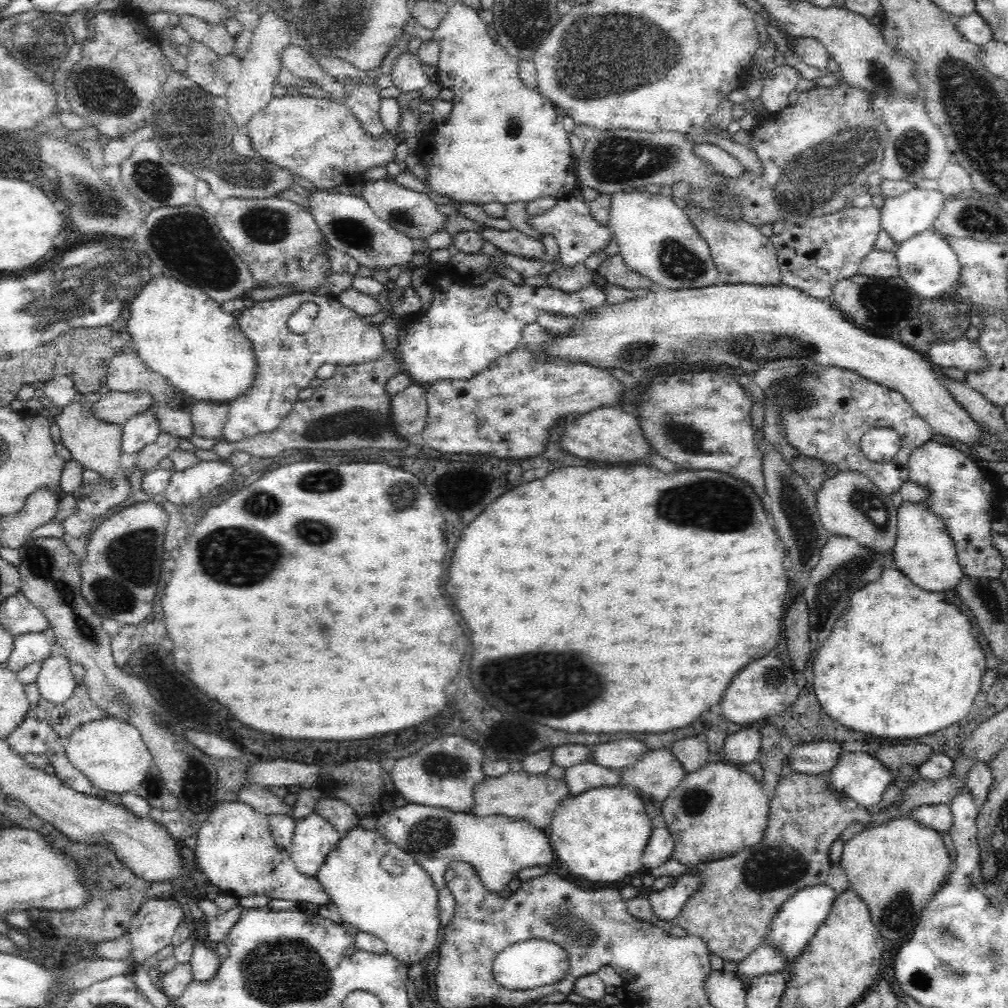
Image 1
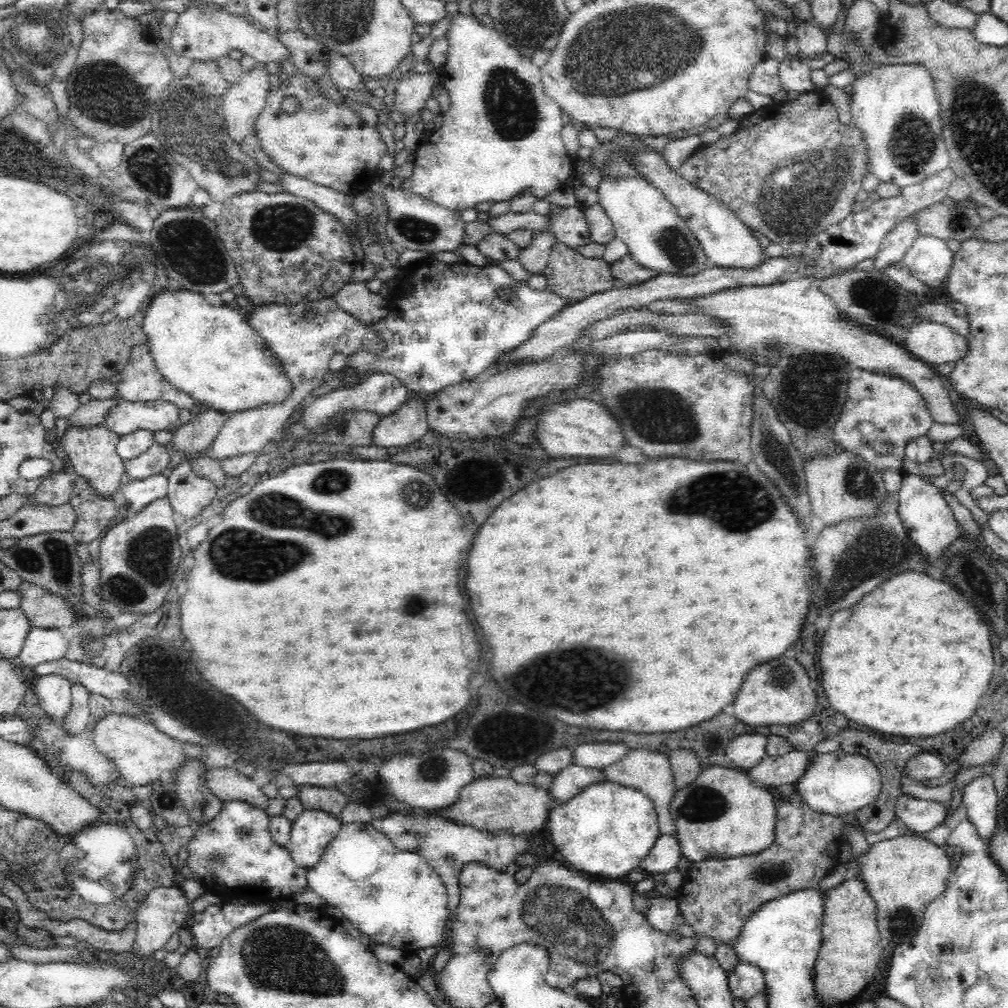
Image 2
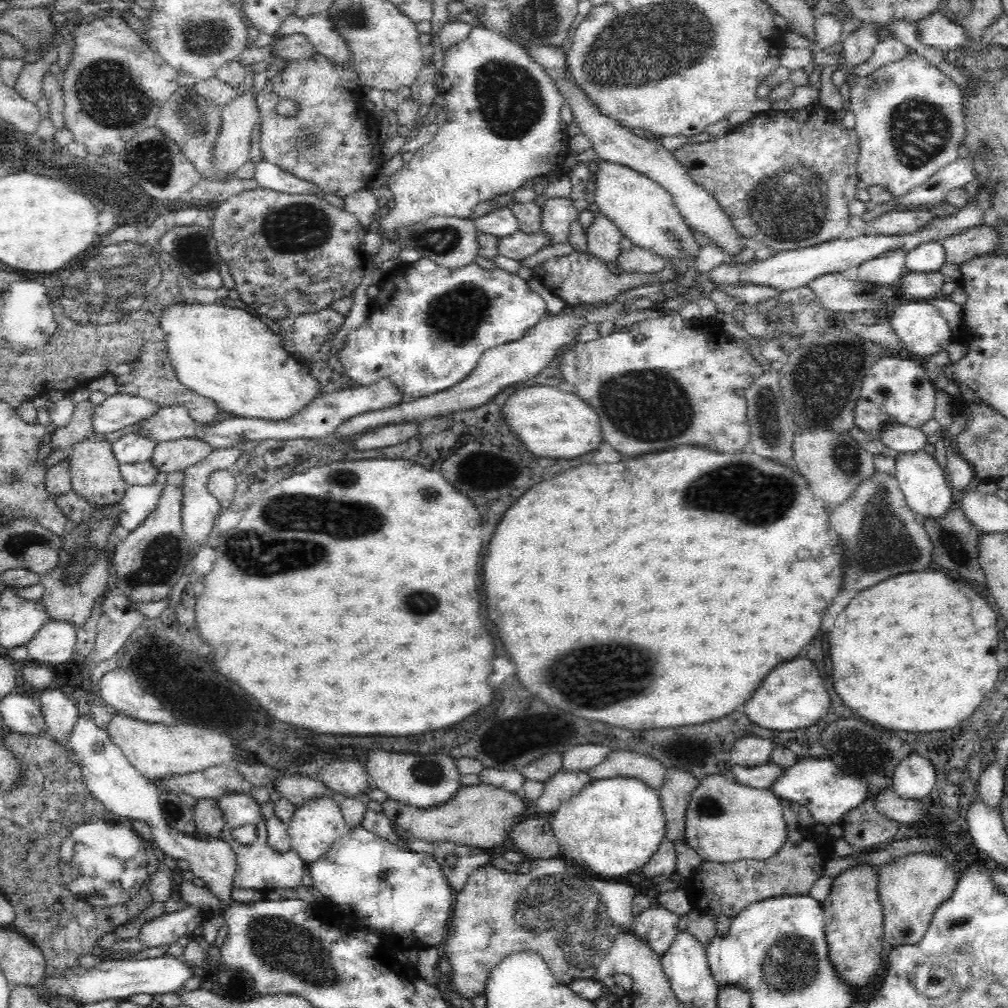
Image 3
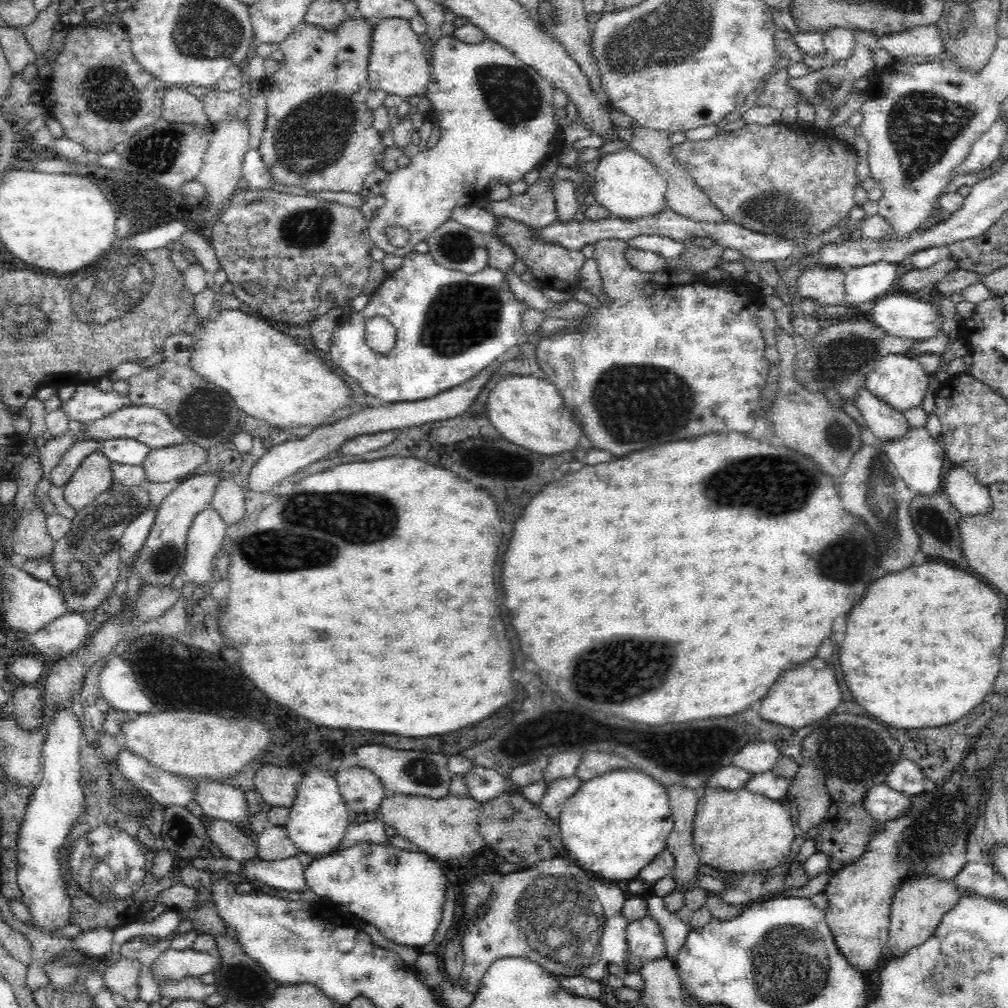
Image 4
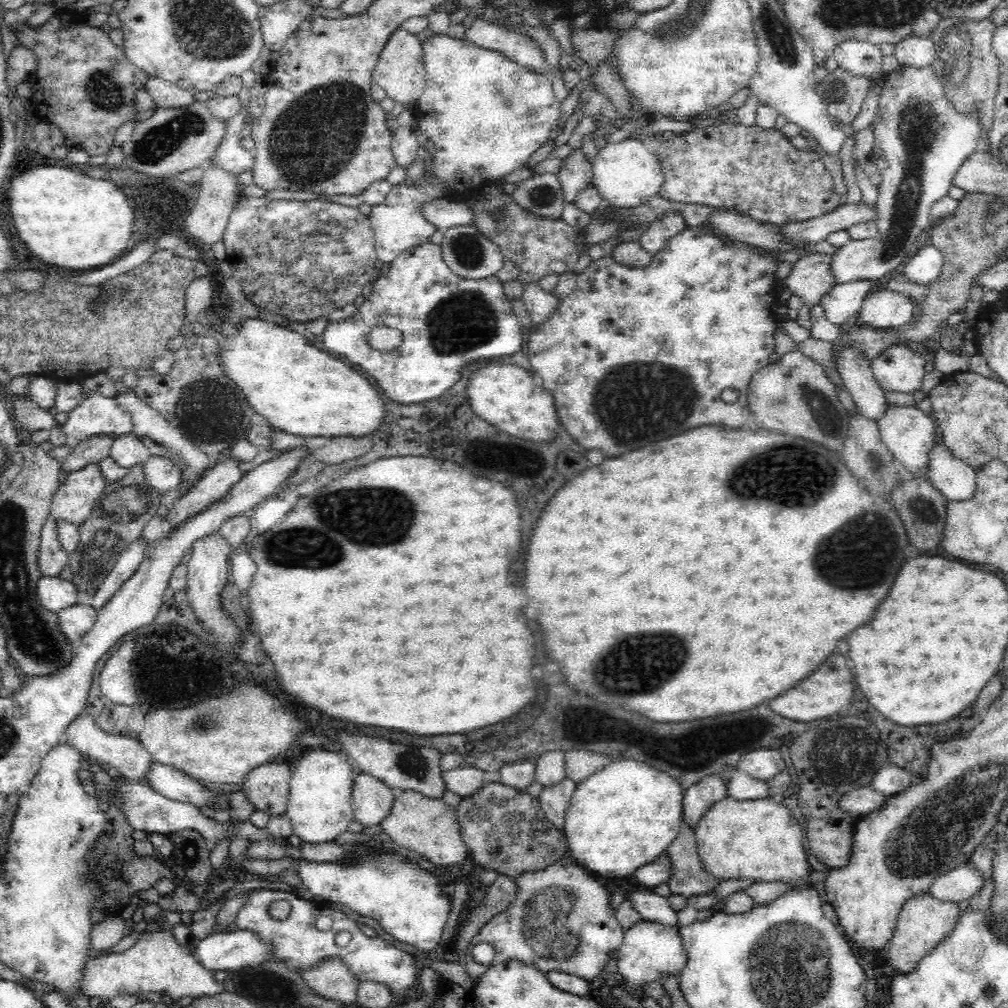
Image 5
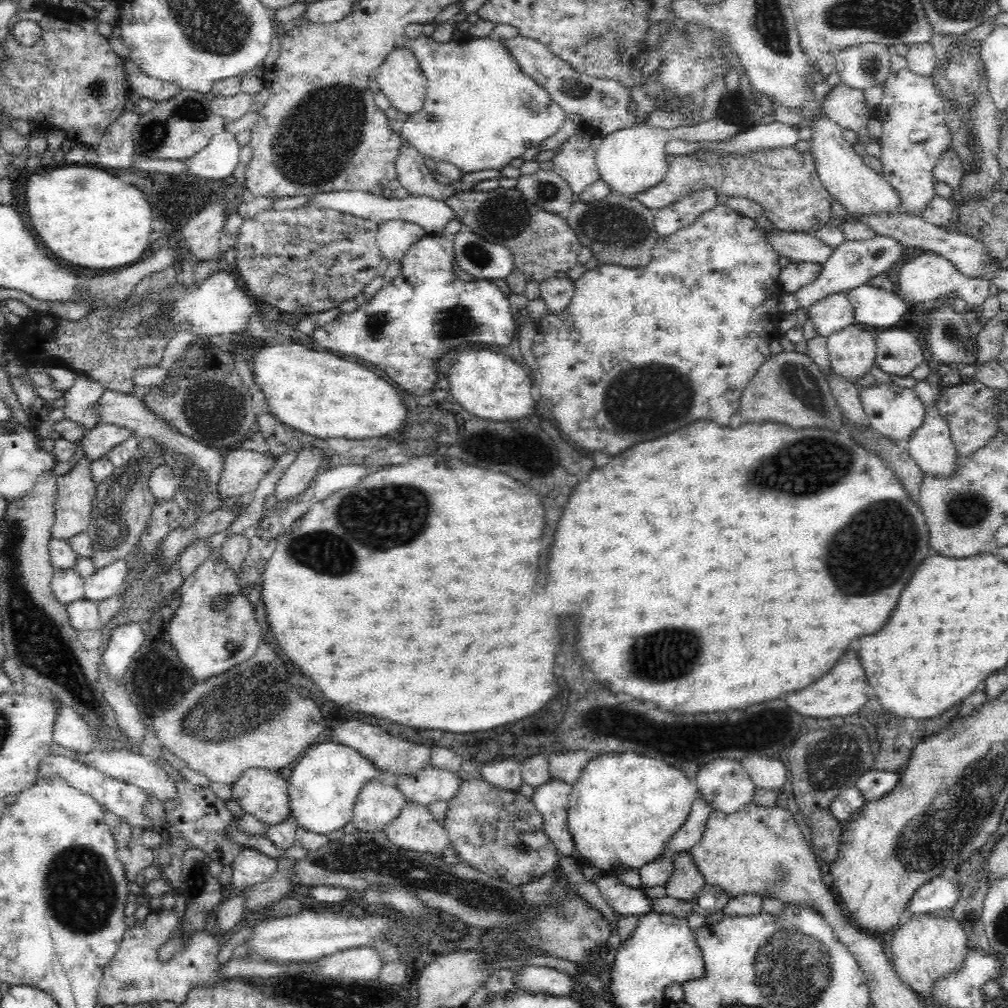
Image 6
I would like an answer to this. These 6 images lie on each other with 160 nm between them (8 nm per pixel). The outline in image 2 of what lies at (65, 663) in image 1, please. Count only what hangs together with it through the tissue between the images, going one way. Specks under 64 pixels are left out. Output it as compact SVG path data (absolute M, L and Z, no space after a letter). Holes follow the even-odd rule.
M51 674L39 677L34 683L40 708L50 719L62 722L71 707L71 682L62 675Z

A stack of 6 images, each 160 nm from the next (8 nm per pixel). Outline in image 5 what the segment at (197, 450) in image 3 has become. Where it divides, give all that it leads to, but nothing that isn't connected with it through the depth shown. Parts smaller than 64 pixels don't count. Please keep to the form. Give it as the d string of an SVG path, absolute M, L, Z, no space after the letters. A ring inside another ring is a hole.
M151 456L144 465L146 484L160 495L170 492L182 482L183 474L168 457Z

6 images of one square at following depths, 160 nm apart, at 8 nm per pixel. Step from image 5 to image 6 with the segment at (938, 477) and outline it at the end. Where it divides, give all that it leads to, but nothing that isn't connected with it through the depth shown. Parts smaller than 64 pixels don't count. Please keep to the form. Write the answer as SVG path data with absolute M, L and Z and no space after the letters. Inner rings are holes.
M931 403L924 408L923 424L908 436L905 448L925 474L948 478L948 473L954 472L957 450L949 429L936 404Z

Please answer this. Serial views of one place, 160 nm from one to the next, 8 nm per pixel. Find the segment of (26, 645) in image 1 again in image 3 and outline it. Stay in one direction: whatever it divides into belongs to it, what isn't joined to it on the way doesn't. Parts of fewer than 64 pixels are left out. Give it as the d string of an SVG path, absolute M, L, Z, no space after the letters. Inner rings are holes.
M48 620L27 644L28 661L49 666L69 661L76 650L76 629L66 620Z

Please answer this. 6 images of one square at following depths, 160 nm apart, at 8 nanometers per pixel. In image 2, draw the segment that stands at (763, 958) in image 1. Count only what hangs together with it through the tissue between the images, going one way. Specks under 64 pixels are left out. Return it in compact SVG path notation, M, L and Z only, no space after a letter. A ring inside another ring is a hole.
M738 963L727 975L732 1000L746 1002L764 991L764 973L750 963Z

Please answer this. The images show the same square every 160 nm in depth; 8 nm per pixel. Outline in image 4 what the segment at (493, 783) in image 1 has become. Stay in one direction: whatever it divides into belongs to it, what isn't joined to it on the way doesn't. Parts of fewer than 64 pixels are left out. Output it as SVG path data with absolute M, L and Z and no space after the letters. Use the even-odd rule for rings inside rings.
M452 794L440 799L430 799L427 797L416 797L416 795L387 795L380 806L380 820L386 826L391 826L396 830L396 835L401 836L406 841L414 843L420 849L420 853L425 853L430 858L439 861L453 863L455 861L471 860L481 848L486 846L485 841L476 831L476 822L481 812L481 804L476 799L470 797L456 798Z

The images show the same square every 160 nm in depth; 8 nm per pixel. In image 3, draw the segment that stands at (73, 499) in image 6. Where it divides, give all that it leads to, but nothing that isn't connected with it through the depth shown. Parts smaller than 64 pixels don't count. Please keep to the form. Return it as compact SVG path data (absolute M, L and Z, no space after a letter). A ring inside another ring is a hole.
M94 433L84 439L84 442L76 443L76 446L67 452L67 457L71 472L71 489L78 497L86 499L90 506L114 504L121 500L125 482L118 470L119 464L114 458L110 443Z

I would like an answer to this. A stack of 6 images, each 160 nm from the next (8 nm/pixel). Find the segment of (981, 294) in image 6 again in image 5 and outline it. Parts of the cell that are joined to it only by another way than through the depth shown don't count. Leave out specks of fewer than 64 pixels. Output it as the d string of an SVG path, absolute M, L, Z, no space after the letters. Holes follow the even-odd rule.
M927 244L909 256L903 273L910 281L928 288L939 280L939 276L943 274L943 266L942 252L934 245Z

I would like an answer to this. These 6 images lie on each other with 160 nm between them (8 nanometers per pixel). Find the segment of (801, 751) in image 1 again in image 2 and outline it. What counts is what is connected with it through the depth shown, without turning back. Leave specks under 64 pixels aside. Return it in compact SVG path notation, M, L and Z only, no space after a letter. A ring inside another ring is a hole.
M792 750L783 756L764 755L752 768L744 770L751 782L768 789L797 782L812 760L812 752Z

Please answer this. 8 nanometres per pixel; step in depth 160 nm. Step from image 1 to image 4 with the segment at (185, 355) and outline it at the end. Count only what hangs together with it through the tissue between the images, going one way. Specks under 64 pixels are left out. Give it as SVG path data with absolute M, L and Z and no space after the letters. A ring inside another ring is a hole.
M224 310L216 320L206 322L202 330L204 334L196 342L196 350L190 360L192 370L209 384L219 387L221 392L227 393L236 408L252 417L254 422L266 421L269 426L279 430L332 426L332 423L340 419L331 419L329 422L330 418L347 407L352 400L352 389L335 373L334 368L312 354L296 337L275 330L268 320L260 320L260 317L254 318L238 310Z

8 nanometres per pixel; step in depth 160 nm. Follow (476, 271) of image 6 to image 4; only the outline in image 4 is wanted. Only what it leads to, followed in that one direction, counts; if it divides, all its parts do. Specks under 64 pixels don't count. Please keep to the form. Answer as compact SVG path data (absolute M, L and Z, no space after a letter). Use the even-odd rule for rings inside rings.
M448 219L427 236L429 255L444 268L476 274L489 266L487 236Z

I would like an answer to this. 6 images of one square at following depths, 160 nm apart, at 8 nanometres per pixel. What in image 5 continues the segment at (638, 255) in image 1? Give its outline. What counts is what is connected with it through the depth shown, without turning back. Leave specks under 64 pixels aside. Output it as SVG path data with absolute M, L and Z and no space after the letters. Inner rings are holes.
M629 137L618 142L608 142L599 148L592 161L593 185L602 198L615 208L636 208L660 190L664 175L659 158L649 142Z

